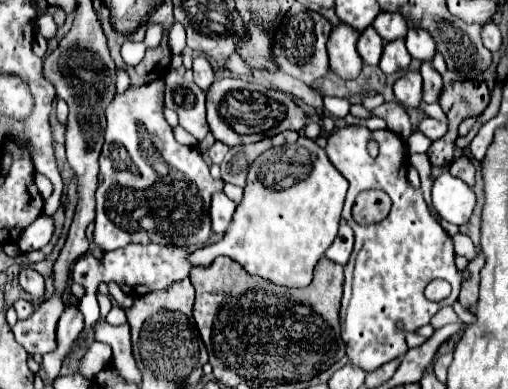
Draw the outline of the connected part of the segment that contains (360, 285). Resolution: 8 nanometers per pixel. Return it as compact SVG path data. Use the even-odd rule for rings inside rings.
M345 126L335 130L329 138L327 138L327 156L331 160L331 164L347 178L349 182L349 192L347 192L347 200L345 200L345 208L343 208L343 218L349 226L353 226L354 247L348 263L344 266L344 283L343 296L340 307L340 318L342 320L341 336L347 344L347 356L355 366L361 366L365 372L375 370L377 366L405 354L409 348L405 344L405 332L409 330L417 330L425 324L429 324L429 320L445 306L453 306L459 298L459 290L461 290L461 272L455 266L455 250L453 250L453 238L441 228L441 224L437 222L437 218L429 212L423 192L415 190L407 180L407 144L393 134L391 130L367 130L363 126ZM369 140L377 140L379 142L379 156L371 158L367 154L367 142ZM363 190L383 190L391 196L393 200L393 208L391 214L383 220L377 222L373 226L359 226L353 222L351 218L351 208L353 202L357 198L359 192ZM431 280L447 280L453 286L453 292L449 298L441 300L441 302L429 302L423 296L425 286Z

